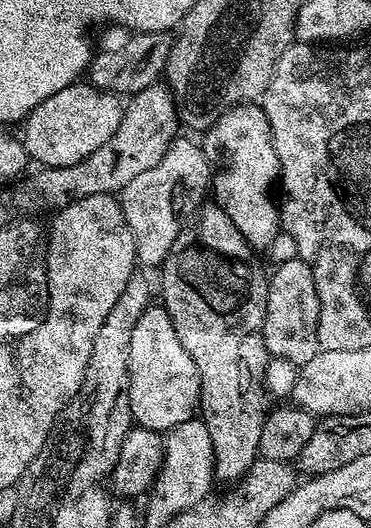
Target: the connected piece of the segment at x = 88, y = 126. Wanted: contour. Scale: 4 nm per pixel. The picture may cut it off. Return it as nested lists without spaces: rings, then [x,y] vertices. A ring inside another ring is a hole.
[[[91,83],[67,85],[65,89],[58,91],[58,95],[50,95],[50,99],[46,99],[42,103],[38,103],[38,107],[34,107],[34,111],[23,122],[22,140],[29,158],[37,166],[49,169],[70,167],[74,163],[86,159],[86,155],[94,155],[94,151],[98,151],[98,147],[102,147],[102,143],[106,143],[106,139],[110,139],[110,135],[114,135],[114,131],[118,131],[118,123],[123,114],[124,105],[117,94],[108,93],[105,89],[100,89]]]

